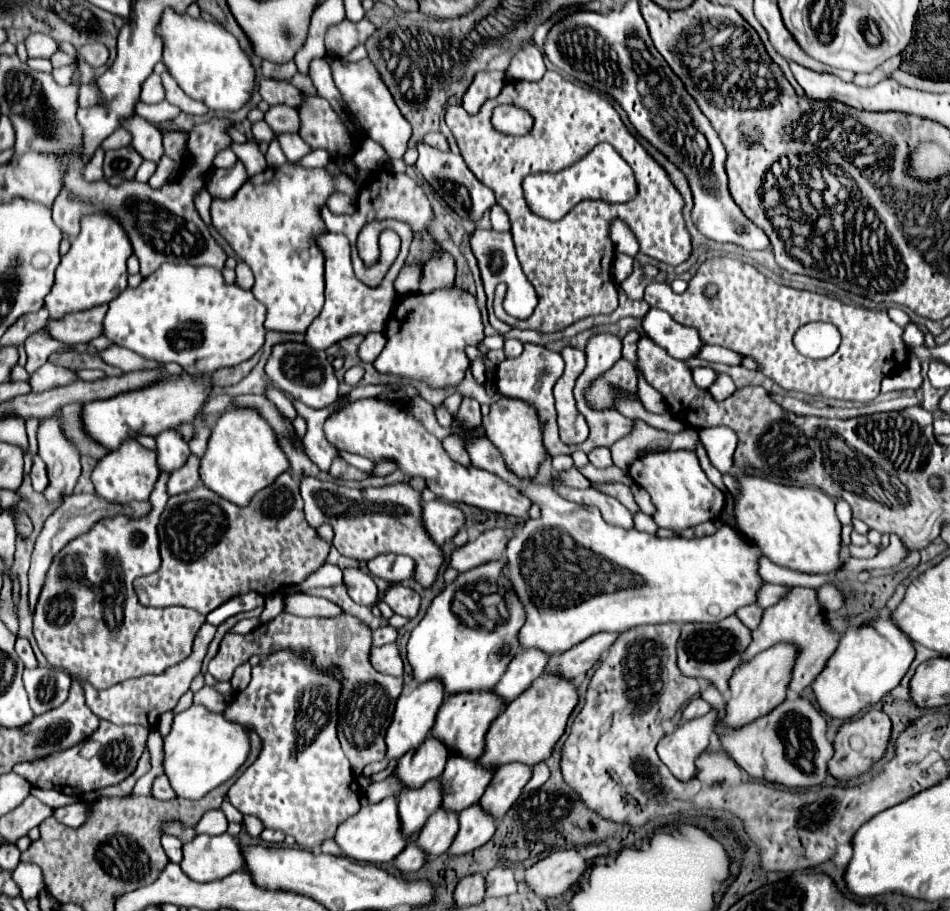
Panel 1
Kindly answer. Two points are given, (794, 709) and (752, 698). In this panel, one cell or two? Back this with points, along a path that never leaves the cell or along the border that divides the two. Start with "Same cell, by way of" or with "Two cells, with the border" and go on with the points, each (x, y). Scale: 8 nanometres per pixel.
Two cells, with the border (721, 719), (721, 723), (725, 727), (731, 729), (744, 728), (744, 726), (752, 724), (752, 722), (772, 712), (774, 708), (777, 708), (789, 697)

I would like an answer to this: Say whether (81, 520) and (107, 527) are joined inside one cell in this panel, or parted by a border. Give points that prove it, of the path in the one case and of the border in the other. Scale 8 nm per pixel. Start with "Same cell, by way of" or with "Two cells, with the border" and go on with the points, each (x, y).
Two cells, with the border (58, 552), (70, 540), (75, 540), (80, 534), (87, 532), (102, 518), (117, 515), (126, 515), (135, 519), (146, 517)

